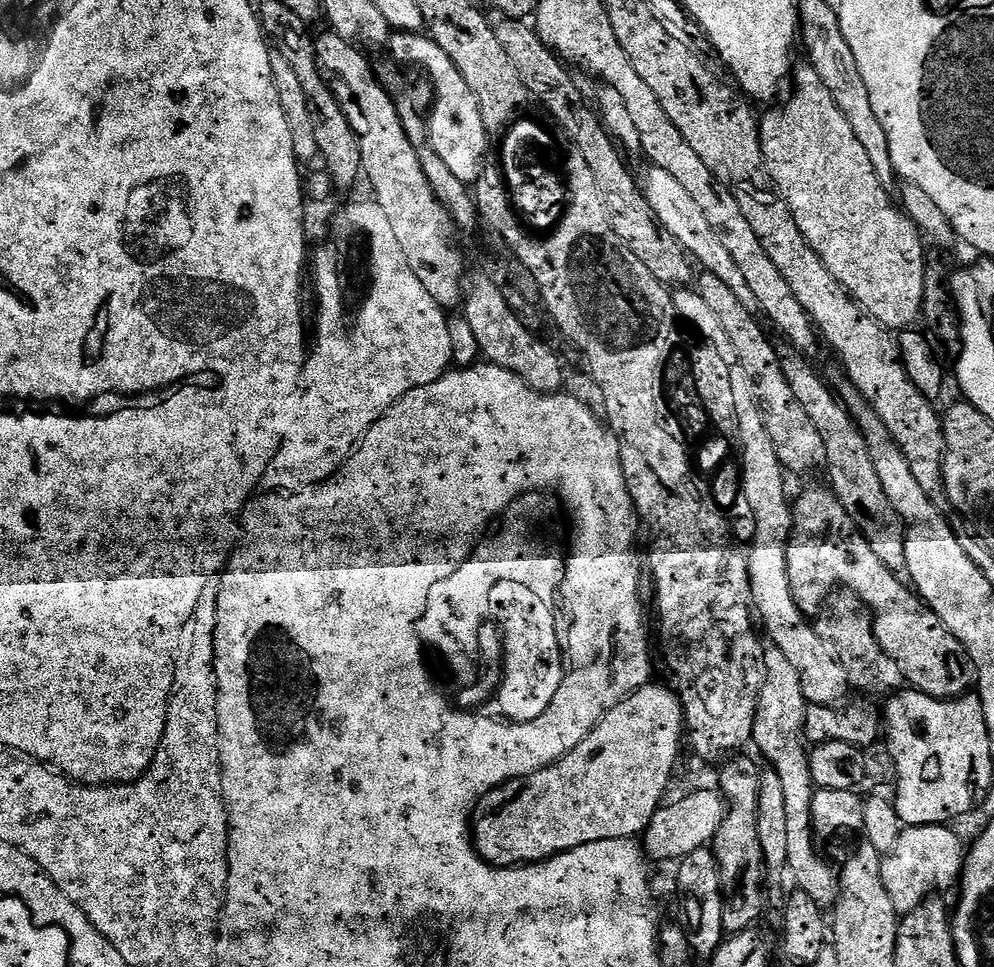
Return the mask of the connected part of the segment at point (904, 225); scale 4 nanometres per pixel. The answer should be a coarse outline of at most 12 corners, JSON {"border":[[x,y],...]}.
{"border":[[807,62],[758,120],[806,242],[886,329],[925,241]]}

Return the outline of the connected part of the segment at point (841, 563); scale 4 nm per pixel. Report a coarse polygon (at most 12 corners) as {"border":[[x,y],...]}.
{"border":[[831,487],[792,504],[786,566],[812,618],[837,589],[872,613],[915,691],[955,700],[972,657],[882,566]]}

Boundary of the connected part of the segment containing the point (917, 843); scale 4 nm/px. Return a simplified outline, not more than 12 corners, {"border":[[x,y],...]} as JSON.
{"border":[[948,826],[905,827],[881,859],[897,914],[957,887],[966,844]]}

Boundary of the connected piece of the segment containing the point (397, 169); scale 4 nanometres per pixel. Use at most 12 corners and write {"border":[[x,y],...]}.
{"border":[[325,30],[318,70],[364,119],[362,176],[414,278],[462,300],[453,222],[422,172],[397,101],[359,47]]}

